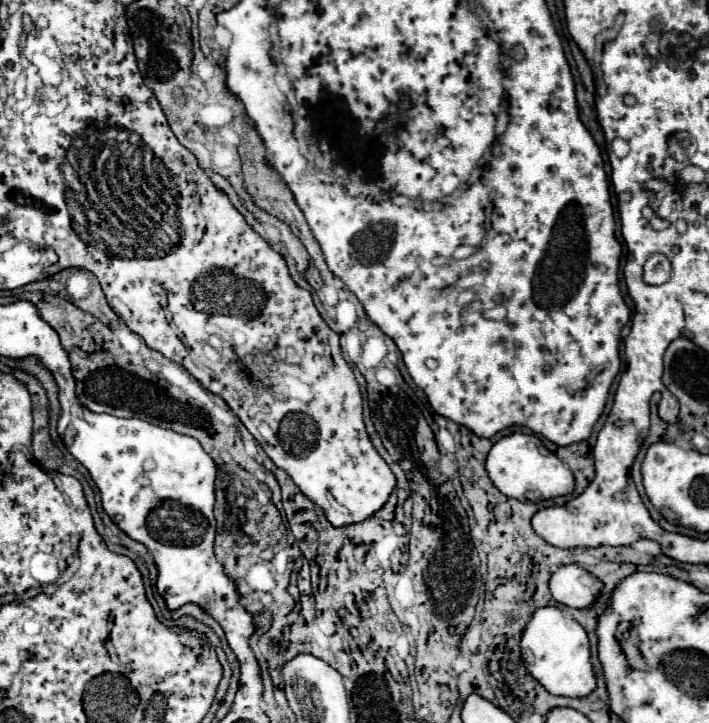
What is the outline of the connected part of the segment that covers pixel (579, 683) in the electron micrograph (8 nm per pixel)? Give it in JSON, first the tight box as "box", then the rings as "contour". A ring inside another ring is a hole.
{"box":[522,606,596,698],"contour":[[[556,606],[538,608],[522,630],[522,662],[526,670],[550,692],[558,696],[582,698],[596,688],[590,662],[590,642],[584,628]]]}

